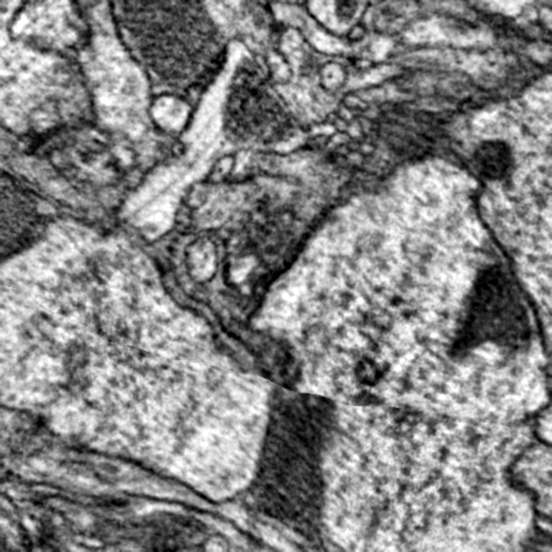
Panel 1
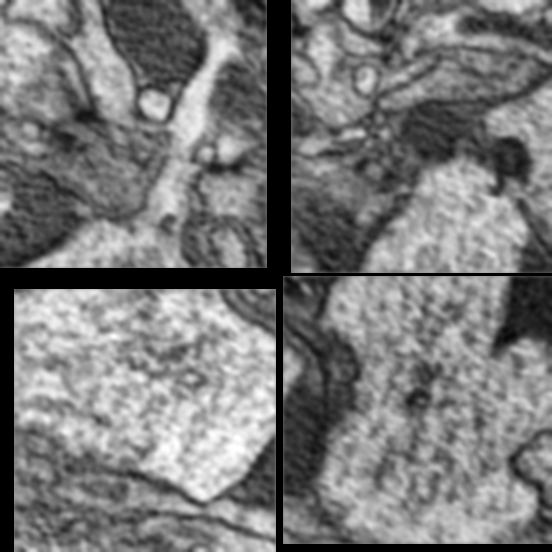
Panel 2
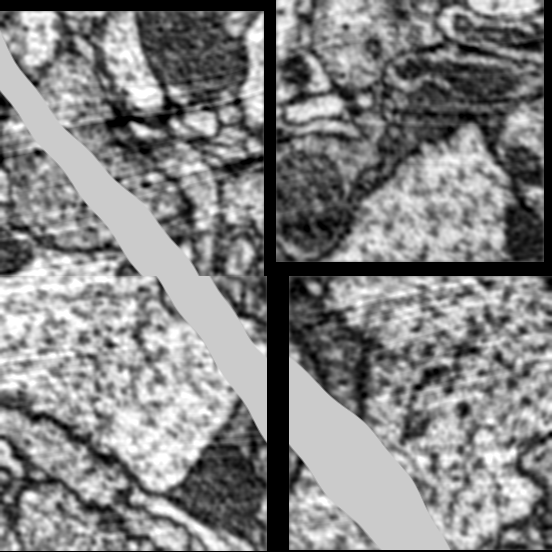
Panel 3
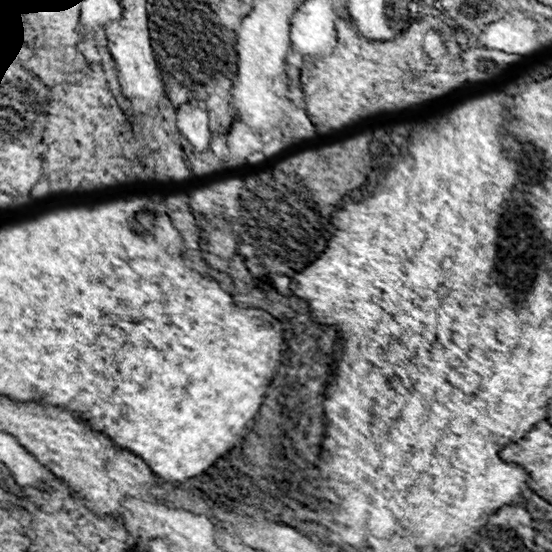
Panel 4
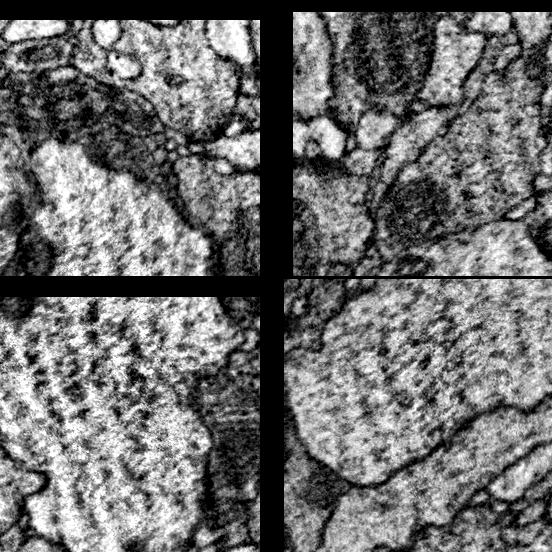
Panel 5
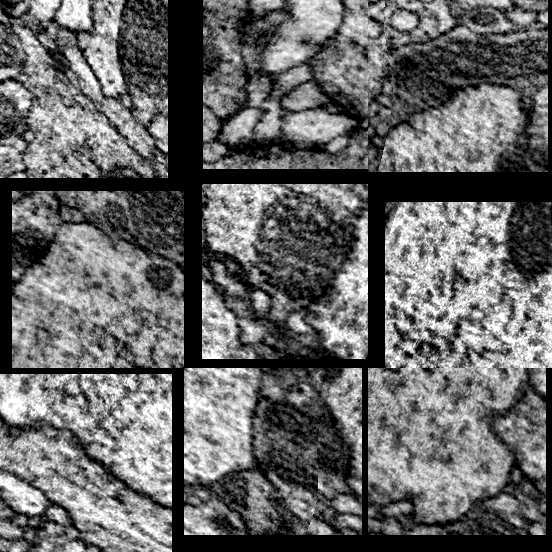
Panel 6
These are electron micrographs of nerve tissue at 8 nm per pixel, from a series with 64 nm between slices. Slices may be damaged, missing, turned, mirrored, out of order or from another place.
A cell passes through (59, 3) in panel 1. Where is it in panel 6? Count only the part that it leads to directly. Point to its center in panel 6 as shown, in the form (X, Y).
(76, 11)

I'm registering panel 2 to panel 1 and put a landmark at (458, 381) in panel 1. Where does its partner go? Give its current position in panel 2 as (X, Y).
(498, 379)

